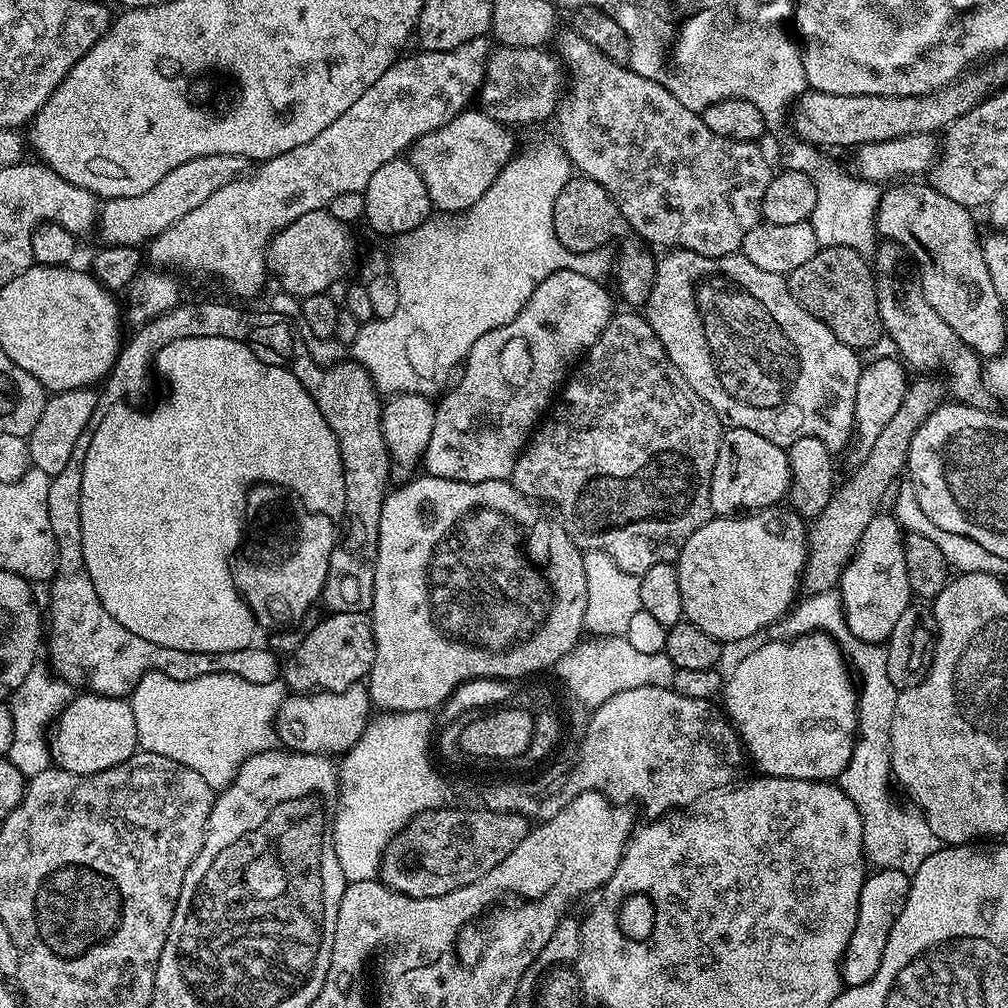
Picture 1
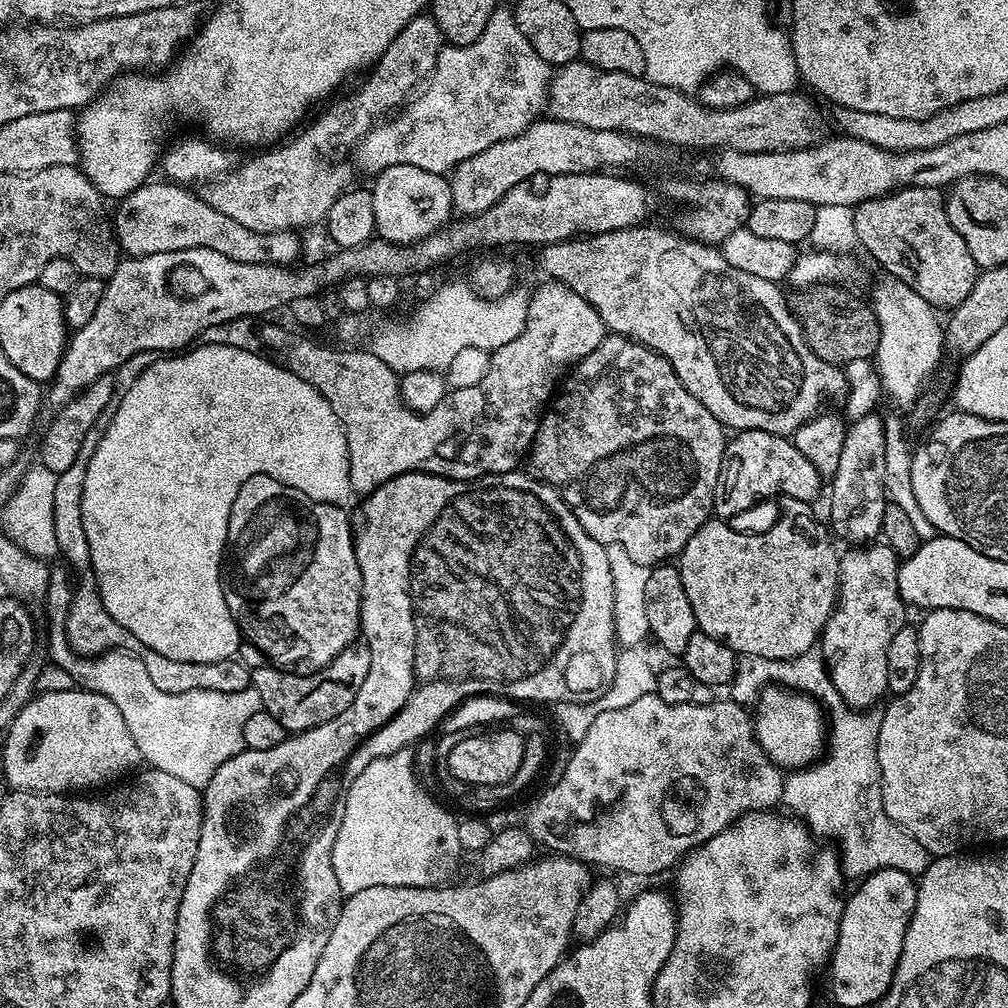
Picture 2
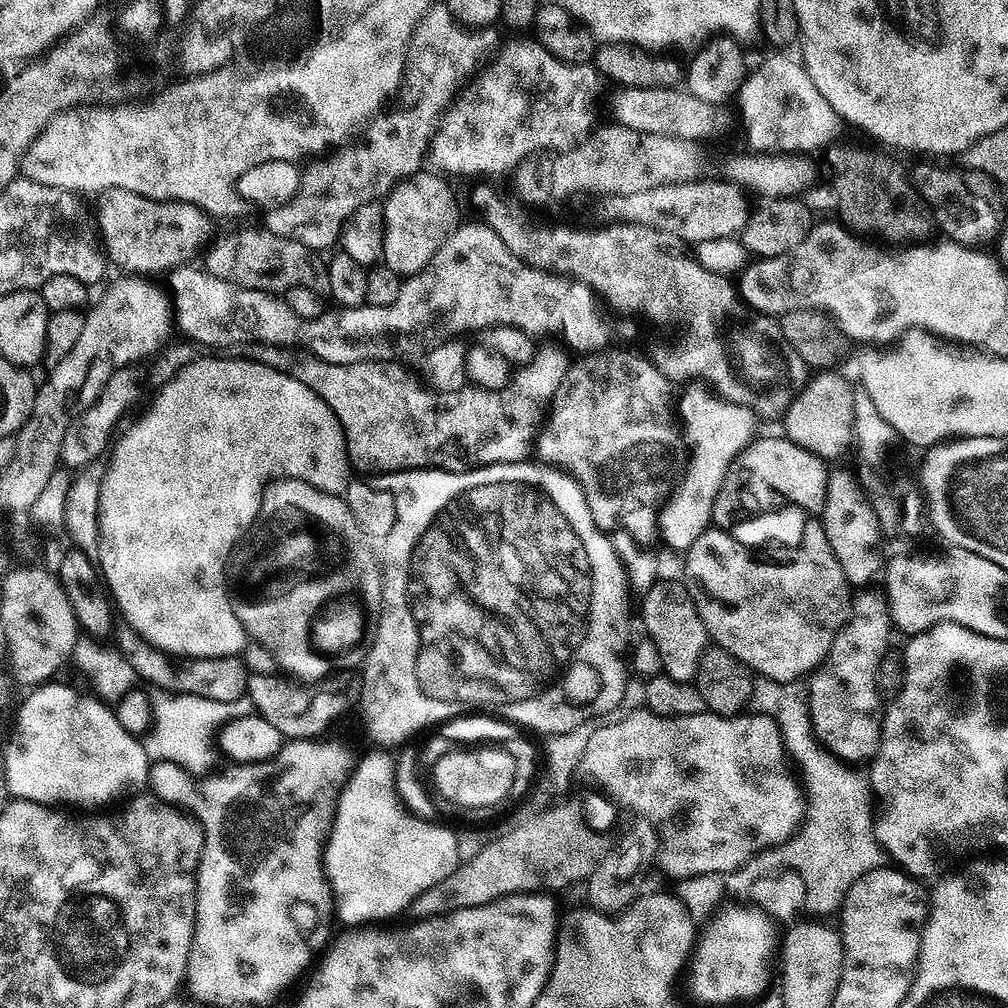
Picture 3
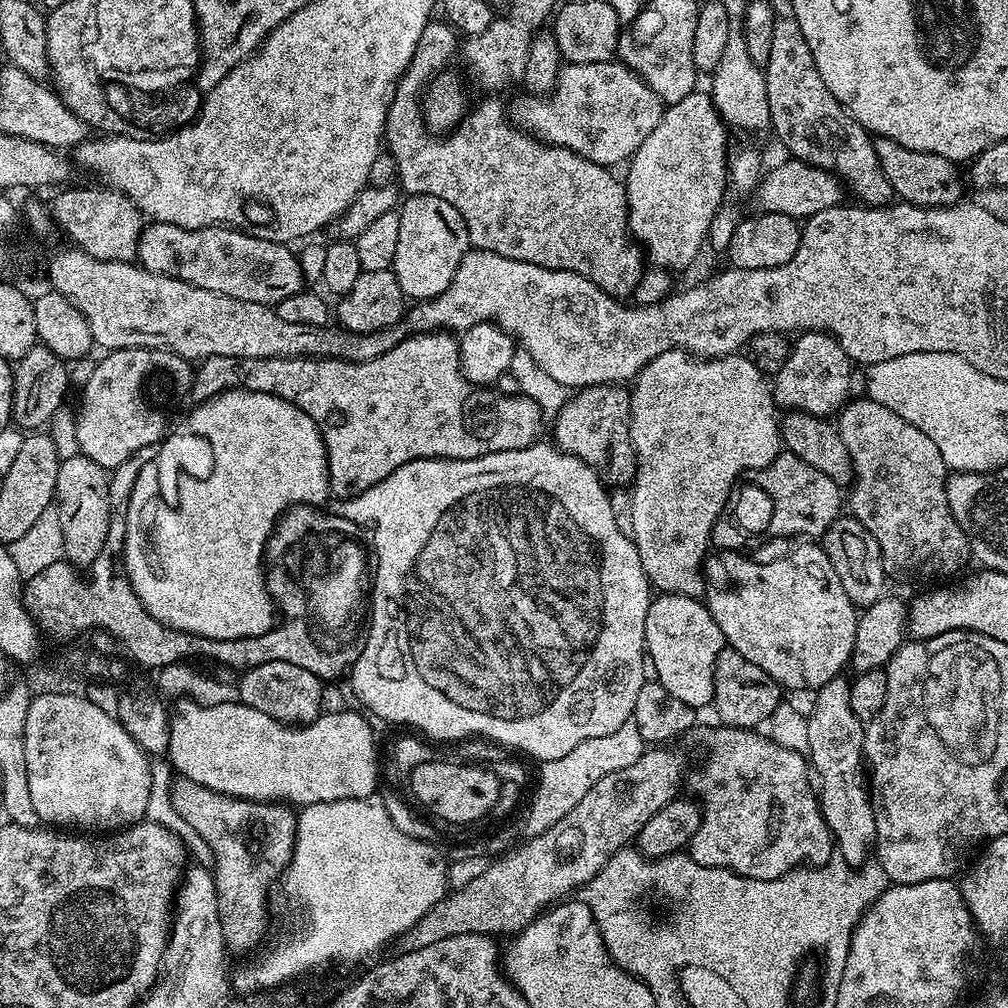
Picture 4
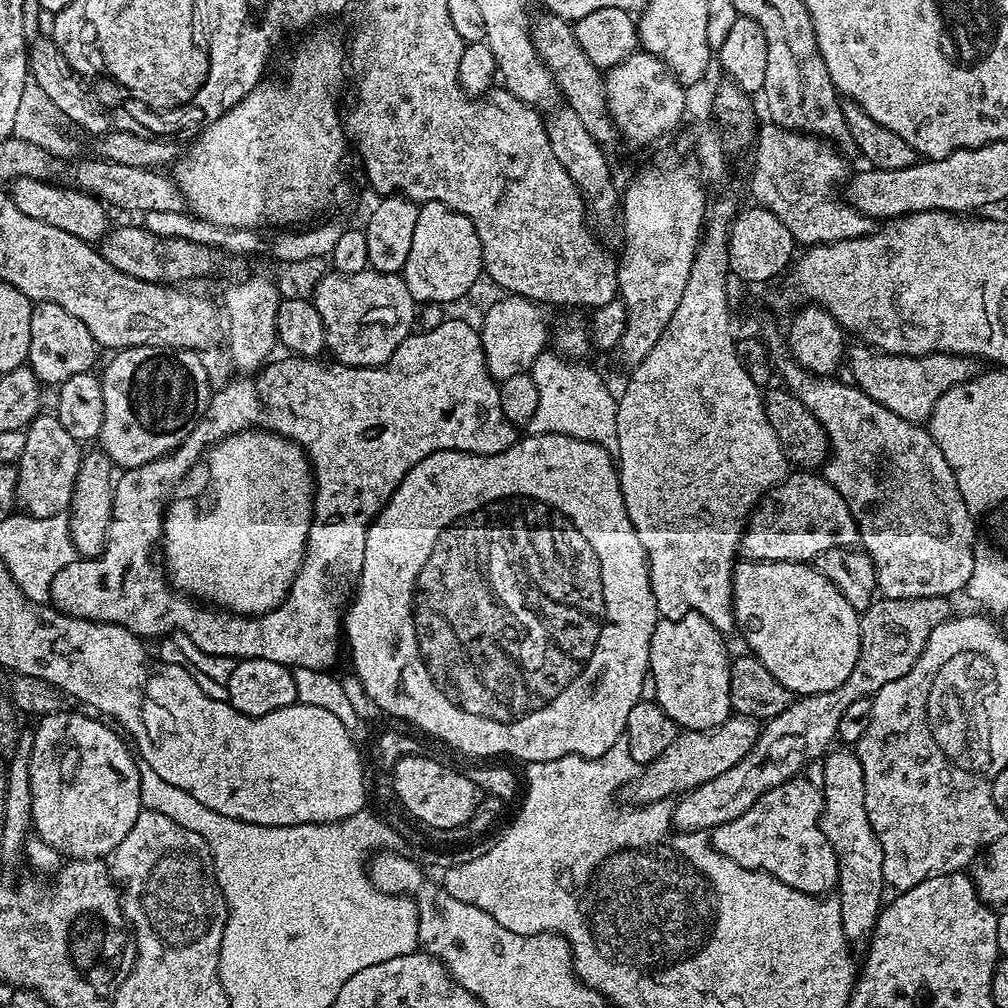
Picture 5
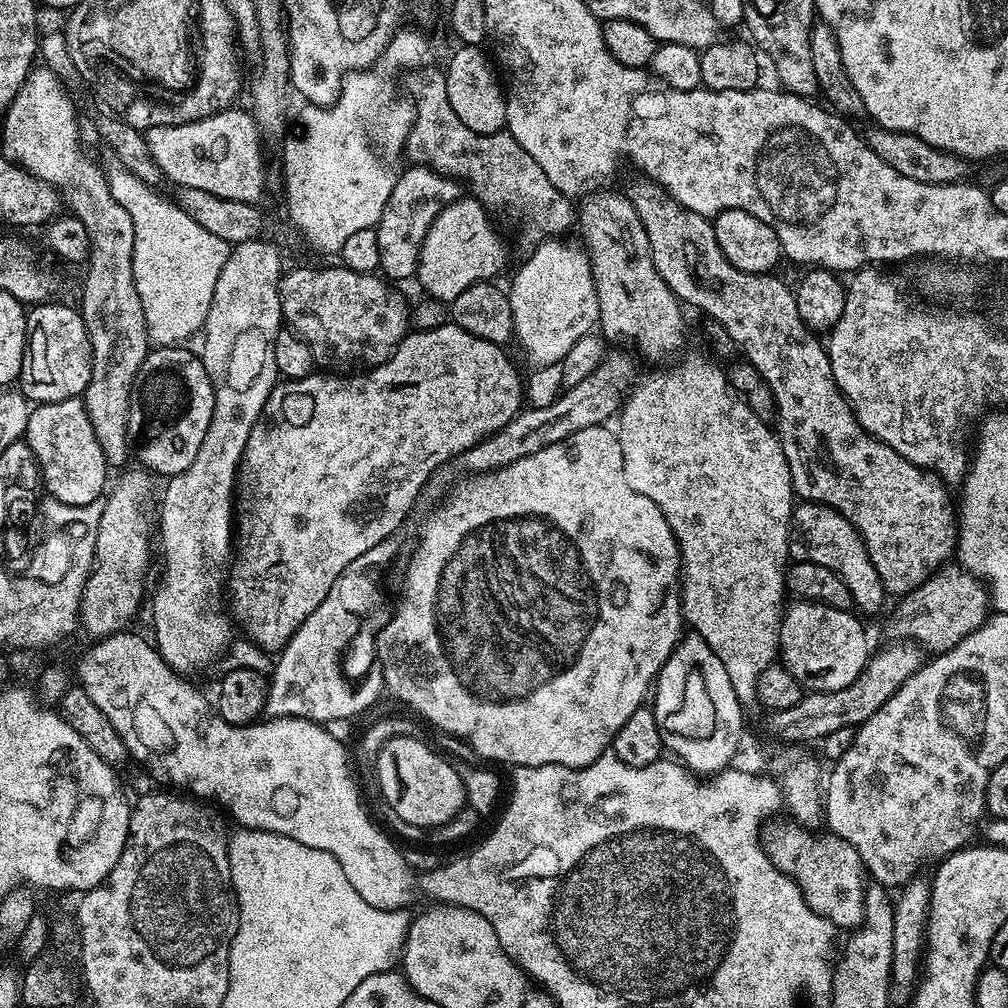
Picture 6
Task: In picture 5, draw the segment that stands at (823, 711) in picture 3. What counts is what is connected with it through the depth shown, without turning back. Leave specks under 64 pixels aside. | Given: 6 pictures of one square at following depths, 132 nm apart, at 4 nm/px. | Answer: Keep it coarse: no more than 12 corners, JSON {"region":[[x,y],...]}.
{"region":[[851,747],[822,760],[820,829],[838,862],[844,939],[880,917],[884,855]]}

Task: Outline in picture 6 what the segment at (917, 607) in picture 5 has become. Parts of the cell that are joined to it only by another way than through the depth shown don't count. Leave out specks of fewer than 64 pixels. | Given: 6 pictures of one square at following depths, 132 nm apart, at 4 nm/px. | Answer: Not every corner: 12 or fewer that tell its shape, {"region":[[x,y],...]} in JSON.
{"region":[[945,566],[899,601],[896,638],[950,650],[990,615],[987,587]]}

